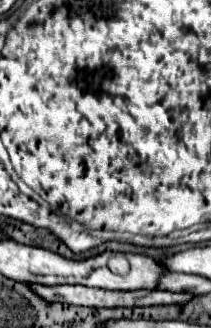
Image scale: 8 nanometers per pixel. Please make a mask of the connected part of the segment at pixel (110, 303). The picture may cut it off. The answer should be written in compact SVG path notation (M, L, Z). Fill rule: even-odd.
M30 285L46 301L82 305L82 307L146 307L146 305L170 305L186 303L192 299L188 293L170 293L170 291L148 291L136 289L130 293L108 291L108 289L90 289L84 285Z

